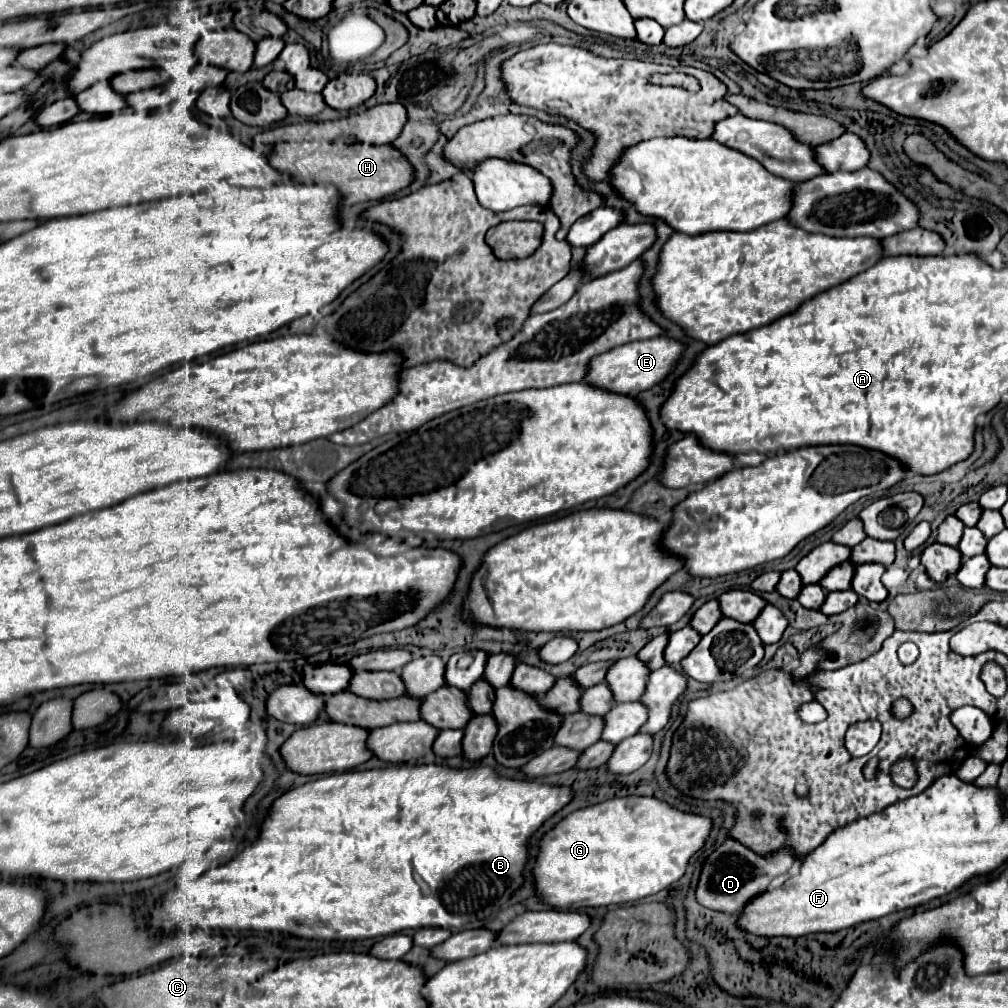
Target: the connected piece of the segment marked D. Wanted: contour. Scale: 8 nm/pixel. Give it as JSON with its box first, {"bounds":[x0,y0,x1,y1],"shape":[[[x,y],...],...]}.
{"bounds":[696,840,798,914],"shape":[[[726,840],[704,860],[700,880],[698,880],[698,886],[696,886],[696,900],[704,908],[710,908],[710,910],[716,910],[716,912],[728,912],[728,914],[738,912],[754,896],[768,890],[770,882],[776,876],[784,874],[796,860],[798,860],[798,856],[790,846],[784,846],[776,852],[772,852],[772,854],[760,856],[754,850],[750,850],[748,846],[744,846],[736,840]]]}

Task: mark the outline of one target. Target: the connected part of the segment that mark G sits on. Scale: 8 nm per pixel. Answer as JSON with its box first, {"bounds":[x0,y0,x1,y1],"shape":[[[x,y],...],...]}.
{"bounds":[532,796,710,910],"shape":[[[646,796],[614,798],[576,810],[562,818],[552,830],[544,832],[538,842],[538,856],[532,868],[536,896],[554,910],[600,908],[652,896],[684,876],[690,856],[704,846],[710,828],[710,818],[680,812],[662,800]]]}

